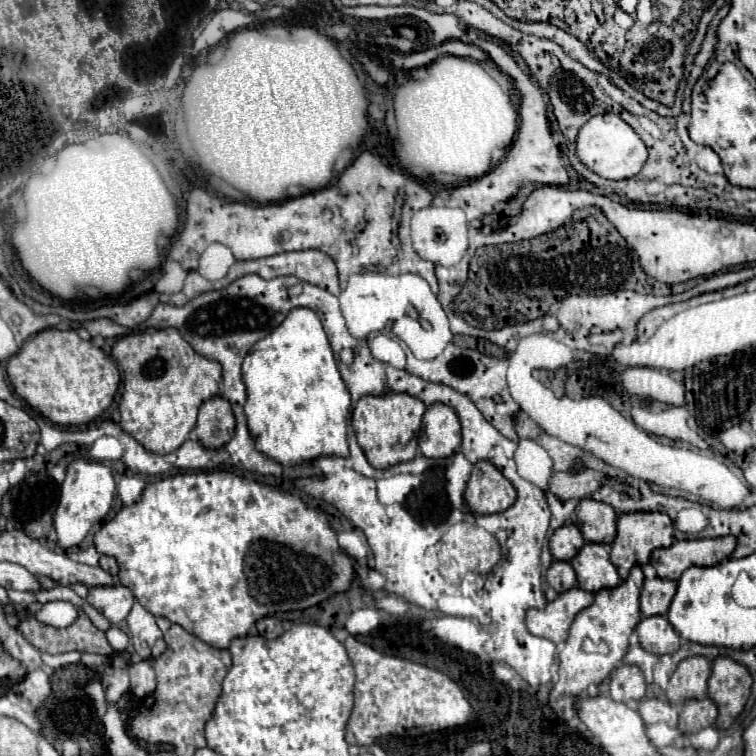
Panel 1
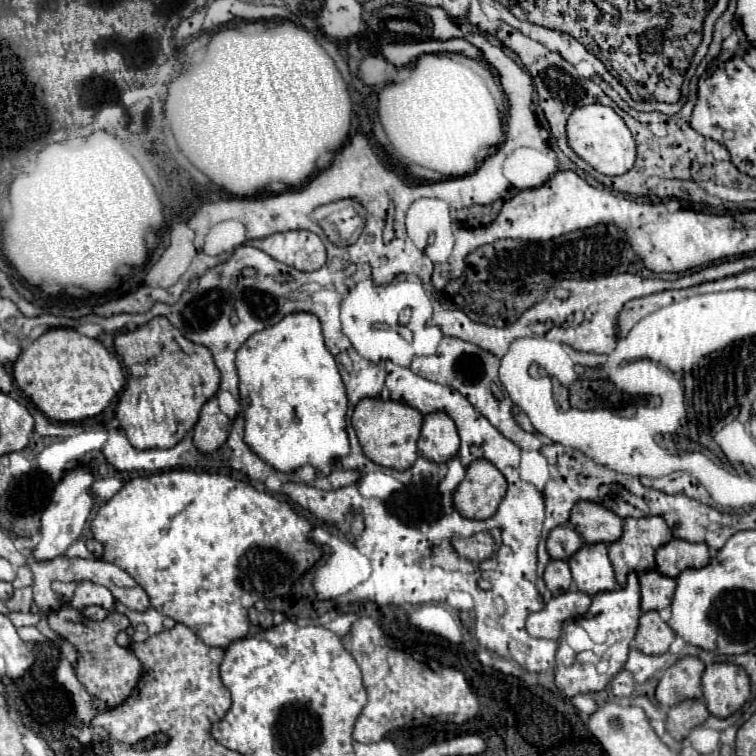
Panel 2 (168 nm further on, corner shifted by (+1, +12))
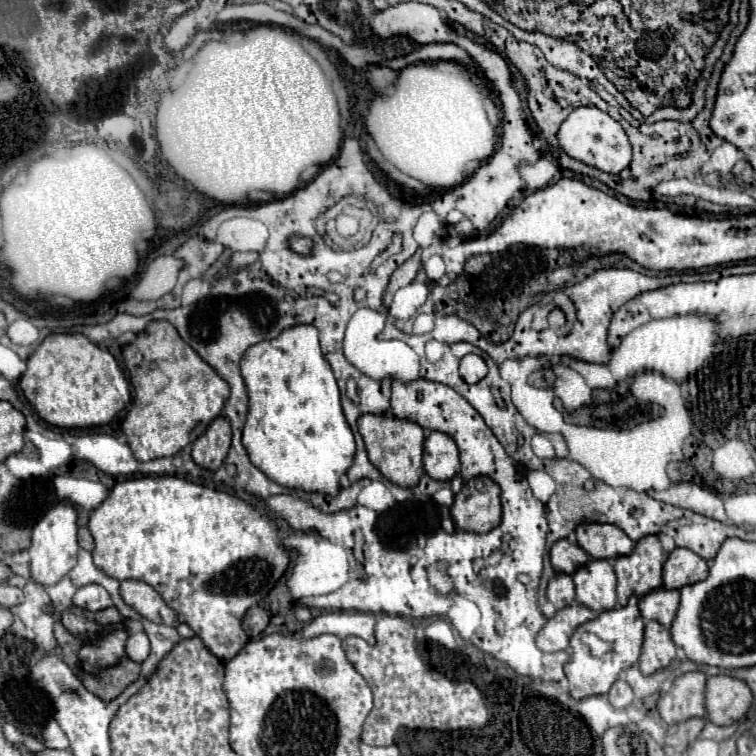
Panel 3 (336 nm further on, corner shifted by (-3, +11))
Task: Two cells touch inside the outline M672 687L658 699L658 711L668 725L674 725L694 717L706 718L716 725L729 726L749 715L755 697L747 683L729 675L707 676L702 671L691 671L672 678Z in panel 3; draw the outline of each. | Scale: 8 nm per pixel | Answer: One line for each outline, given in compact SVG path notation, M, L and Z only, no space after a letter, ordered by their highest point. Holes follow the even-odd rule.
M691 671L672 678L672 687L658 699L658 711L668 725L694 717L706 718L705 687L707 675Z
M729 675L707 676L705 687L706 721L729 726L749 715L755 697L747 683Z

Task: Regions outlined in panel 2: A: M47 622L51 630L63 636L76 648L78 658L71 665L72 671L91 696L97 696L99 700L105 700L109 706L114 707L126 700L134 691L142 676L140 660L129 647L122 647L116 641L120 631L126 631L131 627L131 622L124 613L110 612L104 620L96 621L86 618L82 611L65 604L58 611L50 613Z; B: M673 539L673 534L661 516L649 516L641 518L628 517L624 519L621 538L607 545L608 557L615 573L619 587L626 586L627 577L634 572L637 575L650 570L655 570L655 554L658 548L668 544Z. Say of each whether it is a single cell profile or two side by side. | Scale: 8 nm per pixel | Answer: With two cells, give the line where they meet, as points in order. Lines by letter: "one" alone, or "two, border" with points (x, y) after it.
A: one
B: one

